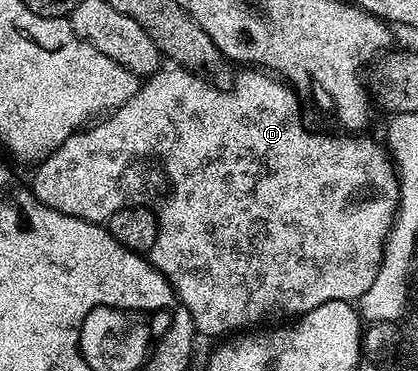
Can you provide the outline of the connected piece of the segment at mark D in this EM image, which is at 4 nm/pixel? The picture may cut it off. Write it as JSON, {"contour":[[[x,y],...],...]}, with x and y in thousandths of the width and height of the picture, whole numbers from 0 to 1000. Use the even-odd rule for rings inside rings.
{"contour":[[[407,186],[416,191],[380,189],[378,199],[361,202],[333,232],[330,245],[316,261],[306,261],[306,272],[297,283],[270,291],[251,315],[237,318],[222,337],[208,340],[194,353],[182,353],[165,364],[163,372],[144,388],[132,407],[98,439],[79,453],[81,493],[77,491],[77,512],[81,534],[91,536],[105,553],[115,553],[124,563],[134,563],[144,574],[163,574],[184,590],[206,590],[213,601],[244,601],[268,585],[268,574],[278,574],[278,563],[297,563],[299,558],[352,558],[368,582],[378,588],[378,625],[373,628],[373,660],[364,660],[364,671],[354,682],[354,695],[364,717],[388,739],[397,755],[416,771],[416,792],[426,798],[428,817],[440,833],[450,833],[450,844],[464,868],[464,889],[476,906],[483,903],[531,903],[548,906],[553,898],[577,895],[581,887],[605,884],[610,876],[627,876],[634,860],[646,860],[653,849],[694,849],[684,854],[720,854],[734,838],[756,833],[766,822],[775,822],[775,811],[852,811],[871,792],[890,757],[900,757],[900,736],[909,725],[909,704],[919,682],[919,660],[923,642],[933,625],[933,609],[943,604],[943,588],[952,571],[952,466],[943,458],[943,431],[935,429],[931,407],[911,383],[902,385],[895,375],[883,375],[876,358],[806,358],[809,364],[768,364],[761,353],[739,353],[732,332],[722,323],[722,288],[718,259],[691,224],[672,210],[658,208],[653,199],[639,197],[627,186],[579,186],[569,205],[560,213],[560,237],[553,245],[529,245],[522,235],[510,235],[500,224],[500,210],[486,208],[481,199],[443,186]]]}

